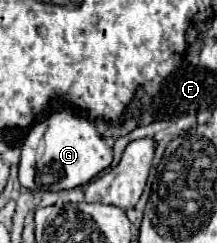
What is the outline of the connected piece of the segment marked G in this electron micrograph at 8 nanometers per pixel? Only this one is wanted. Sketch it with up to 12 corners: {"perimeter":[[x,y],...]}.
{"perimeter":[[61,108],[31,126],[19,182],[71,190],[113,152],[87,116]]}

